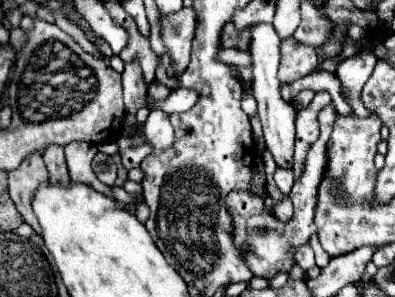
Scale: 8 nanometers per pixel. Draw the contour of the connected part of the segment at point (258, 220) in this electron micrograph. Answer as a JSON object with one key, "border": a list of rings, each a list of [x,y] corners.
{"border":[[[333,103],[323,107],[319,111],[317,119],[319,125],[321,125],[321,135],[319,135],[319,141],[313,143],[313,149],[309,149],[305,173],[293,185],[291,201],[293,201],[293,207],[295,207],[295,215],[289,223],[281,223],[275,215],[265,211],[263,199],[255,197],[253,193],[233,191],[227,197],[227,209],[235,219],[235,235],[233,235],[235,243],[237,243],[237,247],[243,249],[245,259],[249,263],[249,269],[253,269],[255,277],[271,279],[279,271],[289,271],[291,265],[293,265],[293,255],[291,255],[293,247],[305,245],[309,241],[309,235],[315,231],[313,217],[315,217],[315,207],[317,207],[317,191],[319,191],[319,183],[321,183],[325,169],[327,169],[327,143],[329,143],[329,137],[331,137],[333,123],[337,119],[337,111],[335,111]]]}

